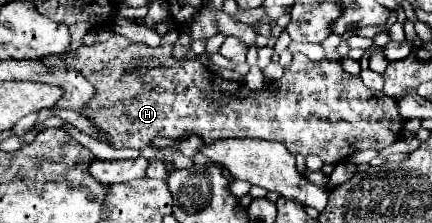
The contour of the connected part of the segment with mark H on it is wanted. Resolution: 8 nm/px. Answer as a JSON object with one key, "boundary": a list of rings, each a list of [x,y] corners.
{"boundary":[[[113,36],[105,42],[93,42],[91,46],[79,46],[77,50],[71,50],[69,54],[63,54],[63,56],[55,56],[53,58],[53,66],[57,68],[73,68],[77,72],[81,72],[93,86],[95,86],[95,96],[89,100],[89,106],[85,110],[85,116],[93,122],[93,126],[97,130],[103,130],[105,134],[109,134],[109,144],[111,148],[145,148],[149,146],[149,142],[155,138],[155,136],[165,136],[165,138],[181,138],[183,134],[199,134],[199,138],[205,142],[205,144],[213,144],[217,140],[225,140],[225,138],[263,138],[263,140],[277,140],[277,142],[283,142],[287,146],[287,150],[291,154],[317,154],[325,164],[339,164],[343,160],[347,160],[353,152],[359,152],[359,150],[383,150],[387,146],[391,146],[393,142],[401,140],[401,128],[403,128],[403,122],[405,118],[399,114],[399,108],[397,108],[397,98],[389,98],[387,94],[383,94],[381,90],[371,90],[367,88],[359,76],[353,76],[353,74],[347,74],[343,68],[341,68],[341,62],[339,60],[321,60],[321,62],[313,62],[309,60],[307,56],[303,54],[293,54],[293,60],[291,64],[285,68],[285,74],[271,82],[271,88],[261,88],[261,90],[249,90],[243,82],[231,82],[231,80],[225,80],[221,78],[219,74],[213,74],[209,72],[201,62],[185,62],[185,60],[177,60],[171,56],[171,50],[173,46],[167,46],[161,42],[161,46],[157,48],[151,48],[147,44],[133,44],[130,40],[123,36]]]}

